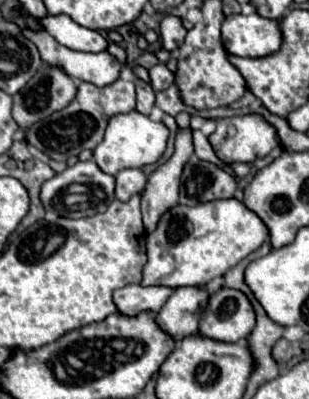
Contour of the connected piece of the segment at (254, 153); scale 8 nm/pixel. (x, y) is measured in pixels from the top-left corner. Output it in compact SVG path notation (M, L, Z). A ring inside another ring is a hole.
M243 115L219 119L209 143L225 165L253 163L277 147L277 135L259 115Z

